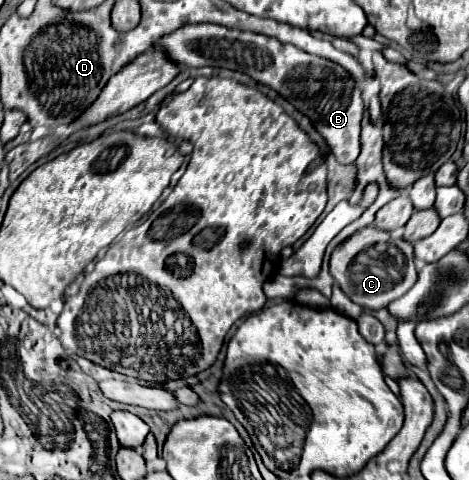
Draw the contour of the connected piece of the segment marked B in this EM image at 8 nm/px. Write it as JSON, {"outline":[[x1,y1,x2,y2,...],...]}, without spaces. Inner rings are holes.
{"outline":[[219,25,181,27,175,33,163,37,157,45,161,45,173,61,179,61,183,65,225,67,245,73,253,81,275,89,295,109,299,109,313,121,315,129,321,133,329,151,339,163,351,165,357,159,361,149,359,133,365,105,361,99,361,89,351,79,351,75,337,63,317,55,309,55,293,45,283,45,277,39,259,33,235,31]]}

